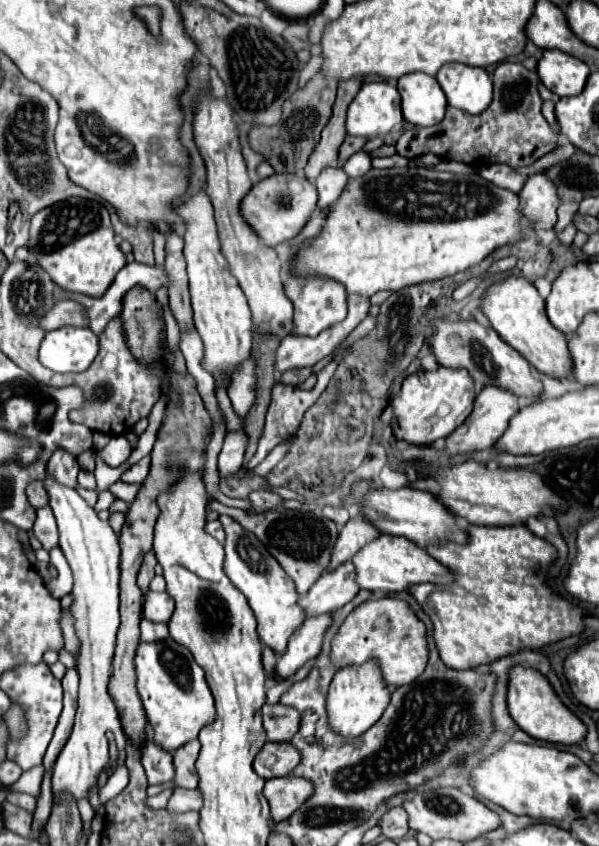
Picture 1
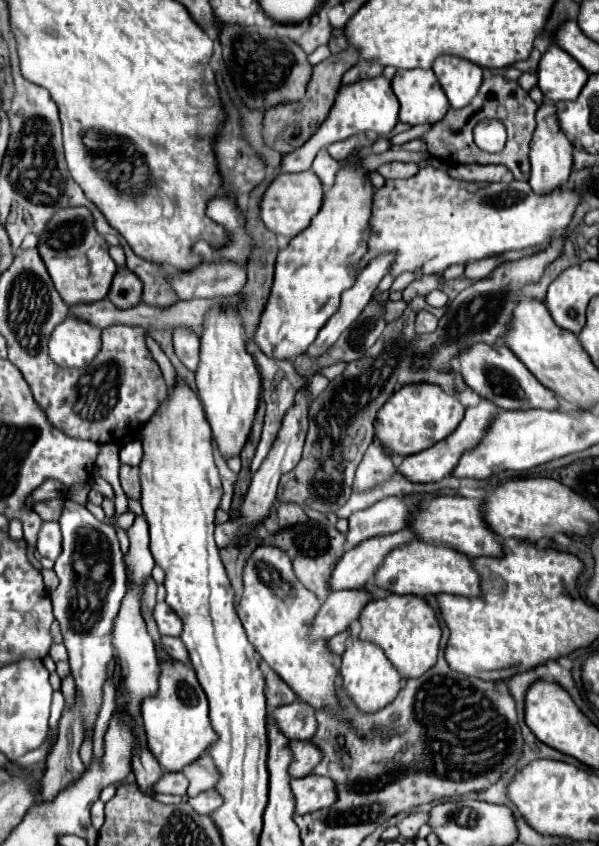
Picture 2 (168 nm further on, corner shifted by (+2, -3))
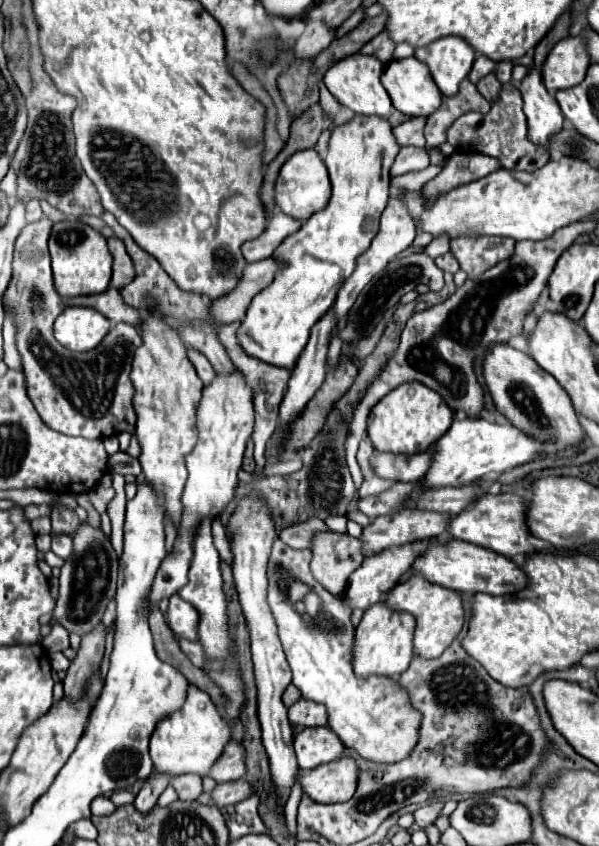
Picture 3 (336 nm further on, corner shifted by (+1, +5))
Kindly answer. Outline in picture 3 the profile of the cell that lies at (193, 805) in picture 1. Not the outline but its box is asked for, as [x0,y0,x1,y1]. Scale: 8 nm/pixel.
[211,778,253,808]

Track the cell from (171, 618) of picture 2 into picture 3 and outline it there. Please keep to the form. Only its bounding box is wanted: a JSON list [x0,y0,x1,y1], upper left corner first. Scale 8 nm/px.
[165,594,199,640]

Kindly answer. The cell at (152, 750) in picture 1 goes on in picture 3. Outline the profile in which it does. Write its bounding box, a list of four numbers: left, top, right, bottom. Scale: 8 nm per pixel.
[171,774,203,800]

